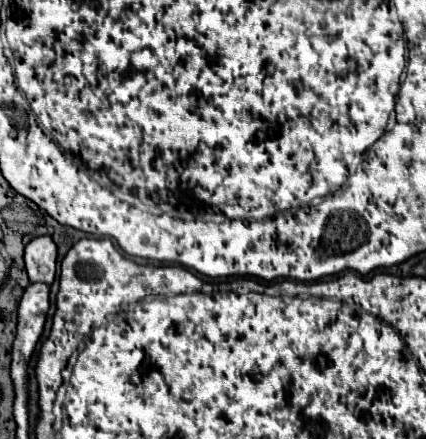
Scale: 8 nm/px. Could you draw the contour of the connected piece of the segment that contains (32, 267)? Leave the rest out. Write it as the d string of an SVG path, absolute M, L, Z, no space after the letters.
M37 236L27 244L25 268L31 282L53 282L57 270L57 244L51 236Z

